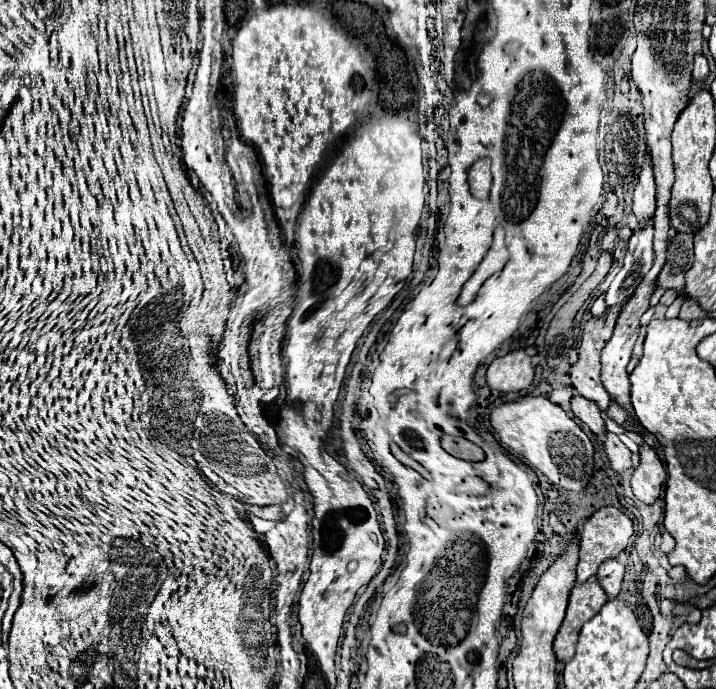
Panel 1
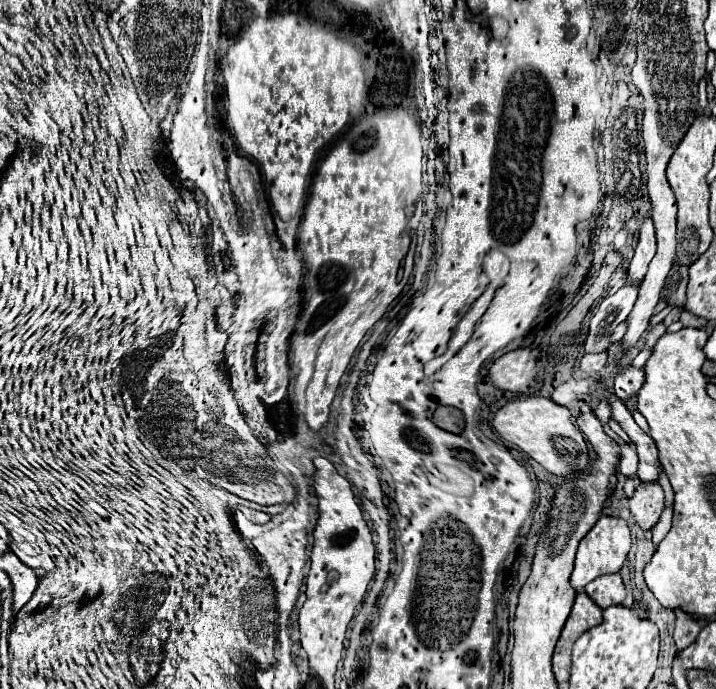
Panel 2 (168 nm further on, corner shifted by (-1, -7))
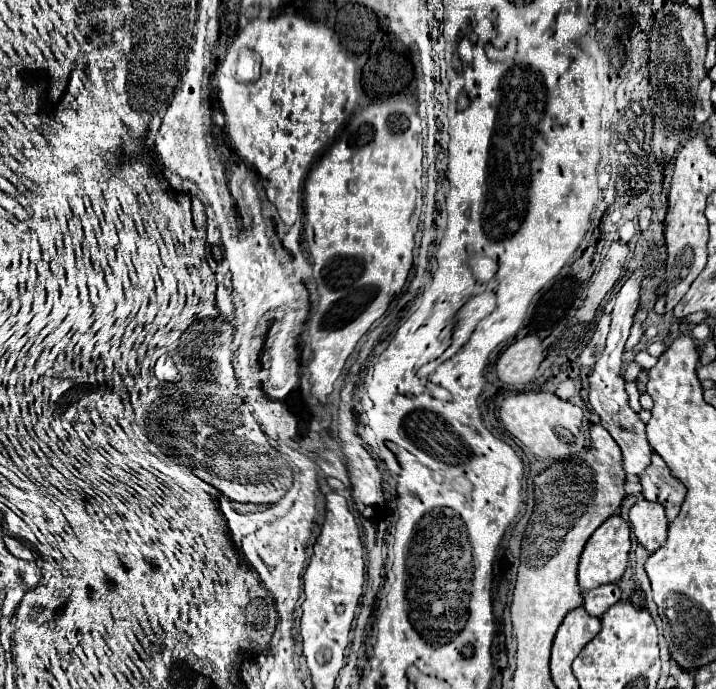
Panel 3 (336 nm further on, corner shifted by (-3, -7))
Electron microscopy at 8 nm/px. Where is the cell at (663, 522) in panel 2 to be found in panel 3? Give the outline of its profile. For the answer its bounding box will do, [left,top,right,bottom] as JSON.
[641,453,685,522]

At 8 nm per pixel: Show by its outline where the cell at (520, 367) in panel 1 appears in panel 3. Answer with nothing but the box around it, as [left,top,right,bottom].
[497,337,545,385]

